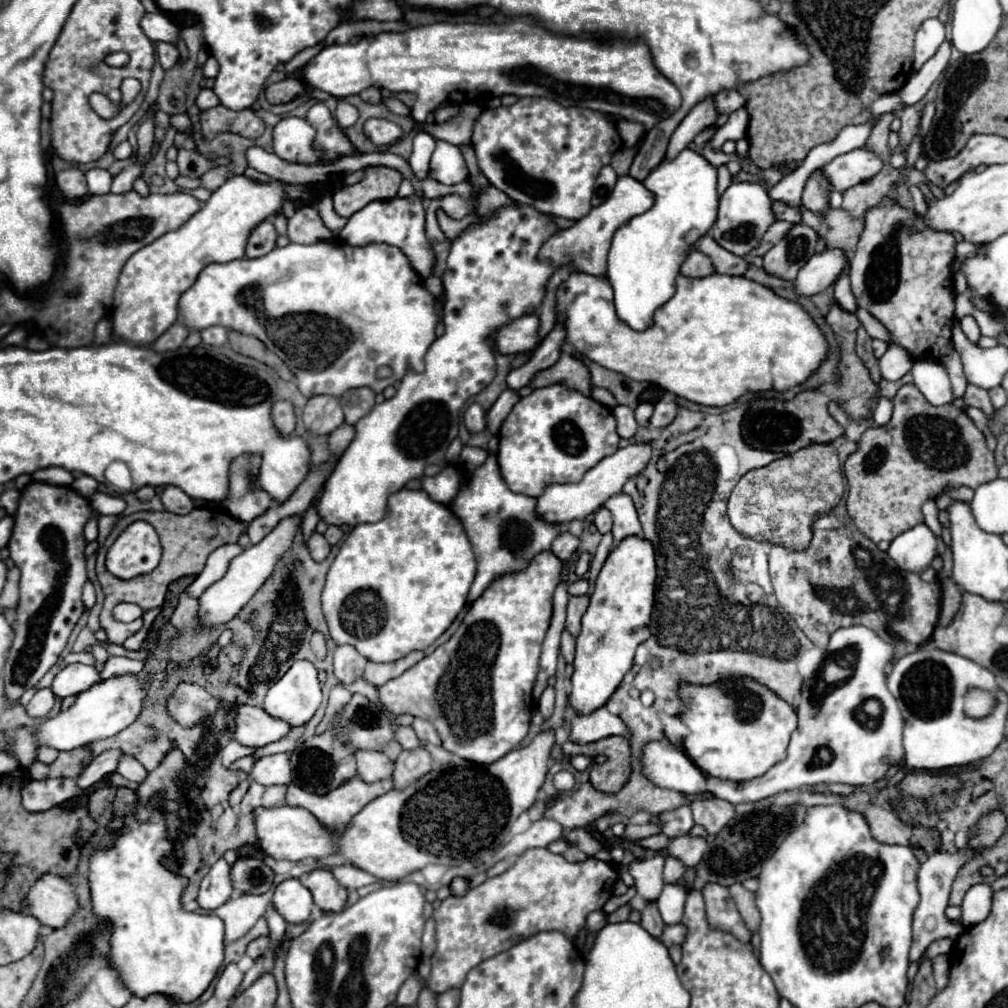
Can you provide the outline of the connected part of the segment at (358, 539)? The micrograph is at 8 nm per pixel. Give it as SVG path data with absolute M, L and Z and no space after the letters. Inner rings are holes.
M401 489L389 495L387 515L381 521L351 529L331 563L321 597L329 635L335 645L351 645L375 663L397 661L415 649L425 651L463 609L475 567L471 543L451 509L429 499L425 491Z

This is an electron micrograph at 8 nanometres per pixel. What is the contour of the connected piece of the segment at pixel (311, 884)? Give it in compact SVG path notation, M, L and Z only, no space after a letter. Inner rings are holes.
M311 871L301 877L301 883L313 893L315 905L319 905L323 911L341 911L347 903L345 887L341 887L329 871Z

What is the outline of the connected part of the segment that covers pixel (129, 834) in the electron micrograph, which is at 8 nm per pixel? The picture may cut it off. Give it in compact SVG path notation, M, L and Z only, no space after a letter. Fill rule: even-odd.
M119 789L115 807L123 813L123 819L115 819L113 827L121 829L121 835L115 839L113 847L107 851L97 851L91 857L89 881L91 881L91 897L93 897L93 913L97 917L109 919L113 923L111 933L111 949L113 949L113 965L119 969L123 983L129 991L141 999L161 993L169 995L175 1003L191 1003L199 999L205 989L215 979L225 947L225 927L223 921L215 915L197 915L181 909L179 897L187 879L177 877L161 865L161 857L169 855L173 845L165 839L165 823L163 819L149 819L151 813L157 811L157 801L151 801L151 807L139 807L133 815L135 793L131 789Z

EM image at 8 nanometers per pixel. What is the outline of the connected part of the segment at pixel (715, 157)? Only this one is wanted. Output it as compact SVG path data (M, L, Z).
M705 145L703 155L705 155L705 159L707 159L711 165L715 165L715 167L719 167L719 165L727 165L729 159L737 159L735 153L733 153L733 155L725 155L725 153L721 153L721 151L719 151L719 153L713 153L709 145Z

